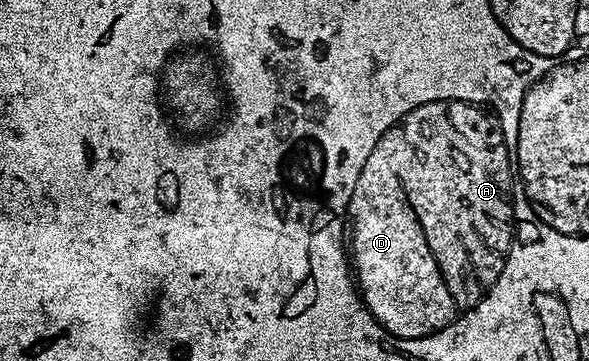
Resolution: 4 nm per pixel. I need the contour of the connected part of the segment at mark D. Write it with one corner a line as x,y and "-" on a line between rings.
389,137
377,145
377,153
369,159
365,173
361,173
361,181
356,185
349,200
353,205
353,219
357,221
357,253
351,261
362,301
376,321
396,337
423,338
438,333
459,315
459,305
452,299
439,259
428,246
423,229
410,213
401,189
397,187
397,178
389,169

